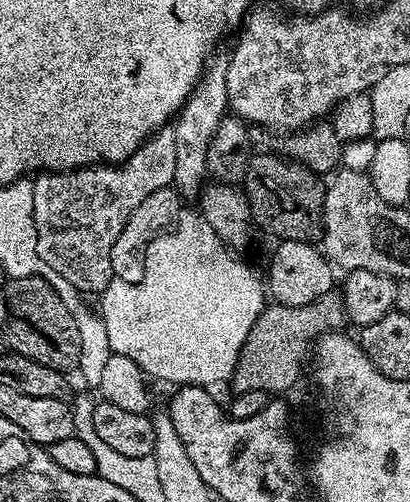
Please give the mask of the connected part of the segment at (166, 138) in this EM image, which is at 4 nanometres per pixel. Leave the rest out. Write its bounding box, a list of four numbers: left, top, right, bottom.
[33,127,177,295]

